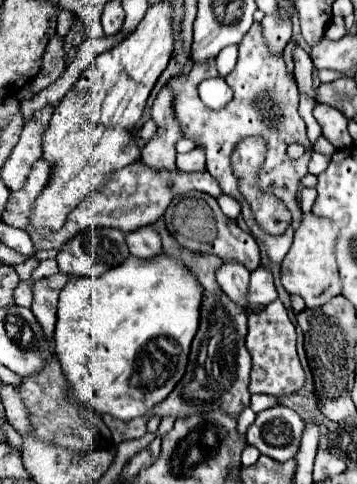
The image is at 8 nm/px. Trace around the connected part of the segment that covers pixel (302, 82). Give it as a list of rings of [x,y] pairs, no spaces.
[[[296,46],[296,50],[292,52],[292,56],[294,56],[294,64],[296,64],[294,78],[296,78],[298,86],[300,86],[300,90],[304,94],[308,94],[310,98],[314,98],[314,94],[316,94],[316,90],[312,88],[312,70],[314,70],[314,64],[312,64],[308,52],[304,48]]]

